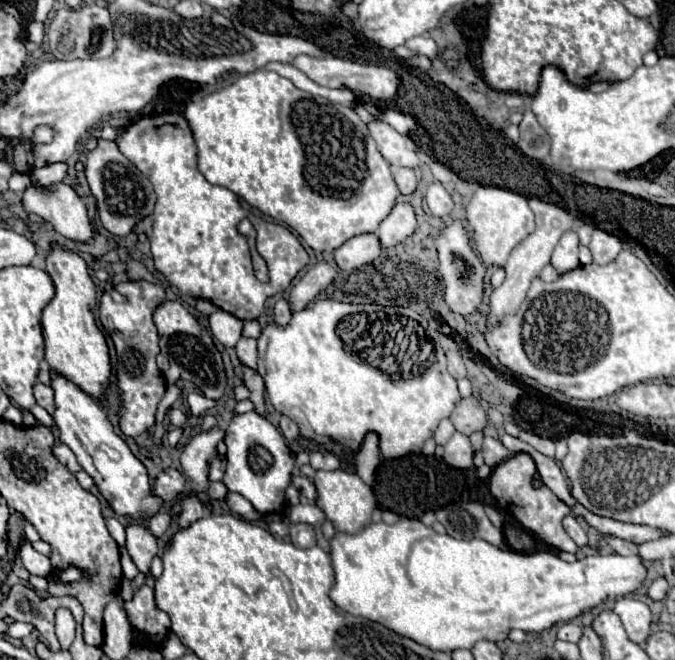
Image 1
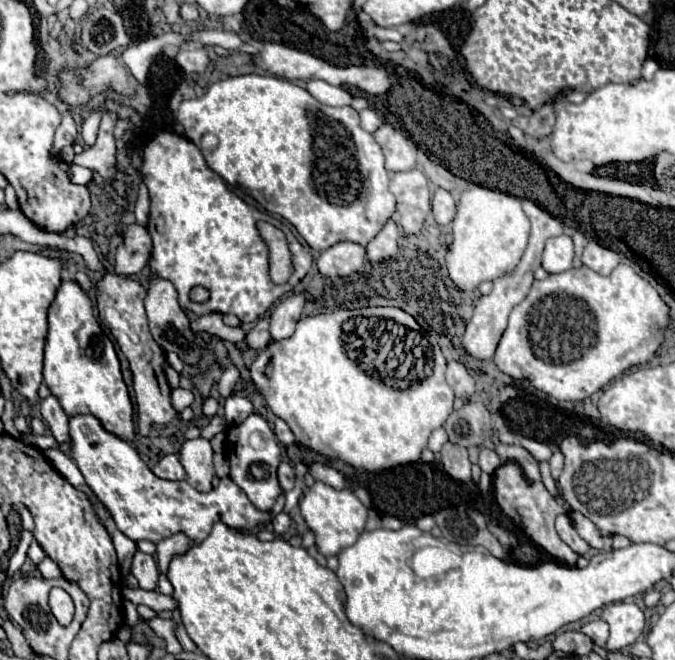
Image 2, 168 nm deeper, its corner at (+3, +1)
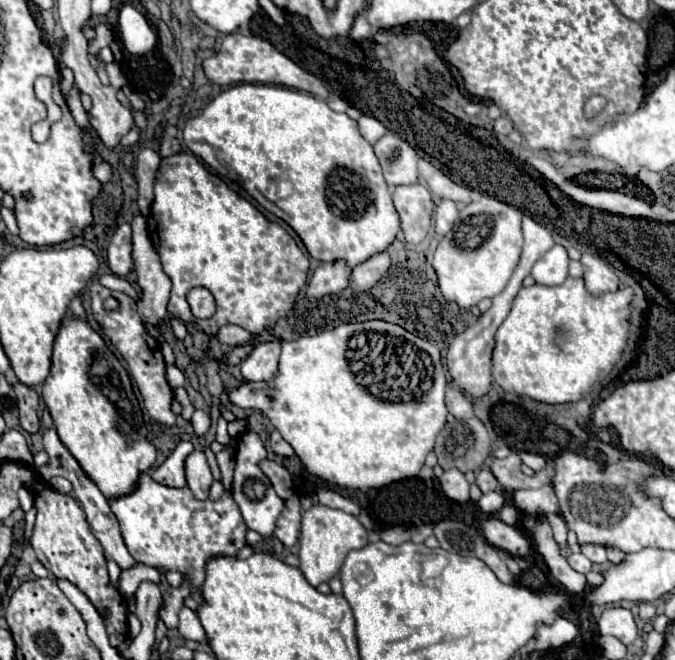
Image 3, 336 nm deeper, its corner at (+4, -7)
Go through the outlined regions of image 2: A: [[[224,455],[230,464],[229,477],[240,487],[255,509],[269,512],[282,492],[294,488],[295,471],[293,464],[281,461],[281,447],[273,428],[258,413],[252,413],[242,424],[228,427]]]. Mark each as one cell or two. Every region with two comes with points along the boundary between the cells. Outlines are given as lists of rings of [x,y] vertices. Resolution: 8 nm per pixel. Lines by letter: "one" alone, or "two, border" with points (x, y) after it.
A: two, border (281, 461), (276, 468), (276, 477), (279, 487), (283, 491)

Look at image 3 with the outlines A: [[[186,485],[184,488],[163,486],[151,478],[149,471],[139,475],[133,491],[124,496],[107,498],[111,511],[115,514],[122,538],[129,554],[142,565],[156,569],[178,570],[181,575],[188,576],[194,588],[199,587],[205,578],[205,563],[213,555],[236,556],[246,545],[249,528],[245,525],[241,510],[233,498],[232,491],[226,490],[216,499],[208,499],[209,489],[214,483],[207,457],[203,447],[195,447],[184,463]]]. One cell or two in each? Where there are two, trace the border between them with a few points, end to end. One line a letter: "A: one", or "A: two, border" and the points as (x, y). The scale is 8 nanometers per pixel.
A: two, border (185, 485), (198, 499), (207, 499)

